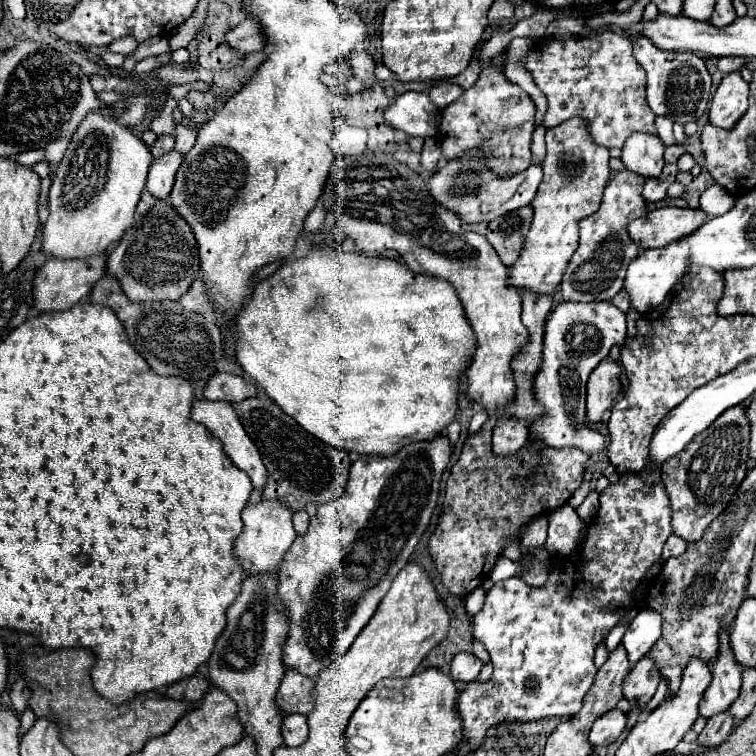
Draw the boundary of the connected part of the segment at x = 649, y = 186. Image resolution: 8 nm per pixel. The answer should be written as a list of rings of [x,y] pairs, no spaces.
[[[666,164],[660,178],[648,178],[644,184],[644,192],[642,196],[646,198],[646,202],[660,202],[666,196],[668,186],[674,182],[674,164]]]

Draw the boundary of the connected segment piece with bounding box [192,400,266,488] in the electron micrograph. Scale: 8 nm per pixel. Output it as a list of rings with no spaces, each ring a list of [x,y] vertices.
[[[194,400],[192,404],[192,420],[198,422],[198,424],[204,424],[216,438],[220,438],[220,442],[224,444],[224,450],[226,454],[230,456],[230,460],[240,468],[244,470],[254,488],[264,488],[266,484],[266,468],[262,464],[262,458],[258,454],[258,448],[254,446],[254,442],[248,438],[244,426],[240,424],[238,416],[234,414],[234,408],[228,404],[228,402],[208,402],[208,400]]]

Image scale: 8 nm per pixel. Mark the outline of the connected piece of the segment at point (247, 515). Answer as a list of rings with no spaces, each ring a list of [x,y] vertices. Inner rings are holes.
[[[260,500],[258,504],[248,502],[248,506],[242,510],[242,520],[244,532],[238,536],[234,552],[240,558],[244,572],[264,574],[276,570],[296,538],[296,530],[292,526],[292,510],[288,506],[282,506],[282,502],[278,500]]]

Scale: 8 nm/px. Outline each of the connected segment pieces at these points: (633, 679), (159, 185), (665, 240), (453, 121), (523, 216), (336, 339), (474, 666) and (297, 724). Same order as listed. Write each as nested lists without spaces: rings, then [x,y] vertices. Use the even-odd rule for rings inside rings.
[[[644,656],[638,664],[632,666],[624,682],[624,698],[632,708],[644,708],[654,696],[660,682],[660,672],[652,658]]]
[[[172,150],[170,154],[164,154],[162,158],[154,160],[152,166],[150,166],[150,172],[148,172],[148,182],[146,182],[146,190],[162,200],[170,194],[172,186],[174,186],[174,176],[176,176],[176,170],[182,162],[182,154],[178,154],[176,150]]]
[[[664,206],[646,214],[646,218],[638,218],[630,222],[628,234],[640,248],[658,248],[692,234],[698,226],[706,222],[706,214],[702,210]]]
[[[488,66],[478,82],[464,90],[458,102],[452,102],[442,110],[440,124],[440,146],[446,160],[460,160],[468,150],[480,148],[488,158],[486,168],[492,170],[498,178],[520,174],[530,166],[530,144],[534,132],[534,112],[536,106],[532,98],[510,84],[502,70]]]
[[[522,206],[488,224],[486,240],[494,246],[494,250],[498,252],[498,256],[506,266],[512,266],[518,260],[524,238],[530,230],[530,222],[532,222],[532,208]]]
[[[328,246],[314,248],[306,258],[300,260],[286,260],[286,264],[280,266],[280,270],[276,270],[270,278],[260,280],[254,286],[248,304],[240,310],[236,322],[236,360],[242,366],[242,370],[248,376],[252,376],[254,382],[260,384],[266,390],[266,394],[306,432],[318,436],[322,442],[328,442],[334,448],[358,454],[390,456],[396,454],[402,446],[426,442],[428,438],[440,436],[442,430],[454,420],[454,414],[458,410],[460,376],[462,372],[466,372],[466,362],[470,362],[470,354],[474,354],[474,330],[470,330],[470,322],[466,322],[460,298],[448,282],[428,274],[416,274],[408,266],[390,258],[364,256],[356,252],[344,254],[340,250],[330,250]]]
[[[458,652],[450,664],[450,676],[460,682],[472,682],[480,674],[482,662],[470,652]]]
[[[288,714],[282,724],[282,738],[286,746],[298,746],[306,740],[308,726],[304,714]]]

